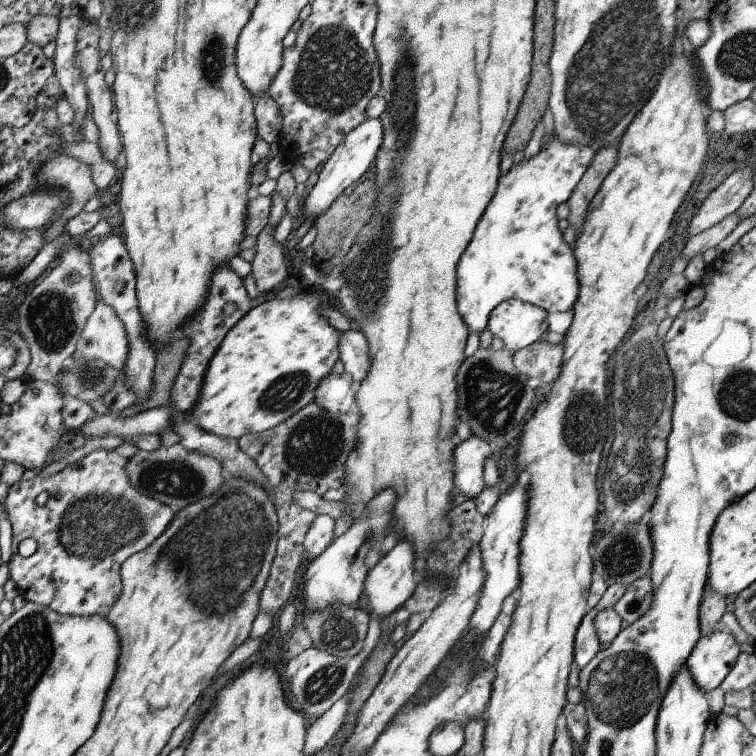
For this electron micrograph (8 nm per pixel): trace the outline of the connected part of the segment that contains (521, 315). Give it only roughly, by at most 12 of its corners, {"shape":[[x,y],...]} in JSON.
{"shape":[[511,299],[487,330],[514,354],[544,337],[546,310]]}

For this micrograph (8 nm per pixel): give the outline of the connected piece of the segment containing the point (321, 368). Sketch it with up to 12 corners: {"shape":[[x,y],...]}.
{"shape":[[316,293],[254,306],[188,415],[239,440],[310,405],[340,359]]}

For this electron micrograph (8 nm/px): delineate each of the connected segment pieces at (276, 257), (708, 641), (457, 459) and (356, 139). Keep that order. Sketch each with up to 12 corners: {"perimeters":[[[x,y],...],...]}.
{"perimeters":[[[268,225],[256,240],[251,275],[259,294],[288,276],[283,246]],[[729,631],[696,642],[685,664],[707,694],[720,687],[740,654]],[[470,436],[454,448],[454,486],[474,500],[493,449]],[[369,118],[326,162],[301,206],[316,219],[370,175],[384,126]]]}

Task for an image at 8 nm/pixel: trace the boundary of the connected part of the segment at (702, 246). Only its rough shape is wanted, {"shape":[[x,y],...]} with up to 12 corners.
{"shape":[[734,212],[692,235],[681,253],[690,261],[726,239],[742,220]]}

